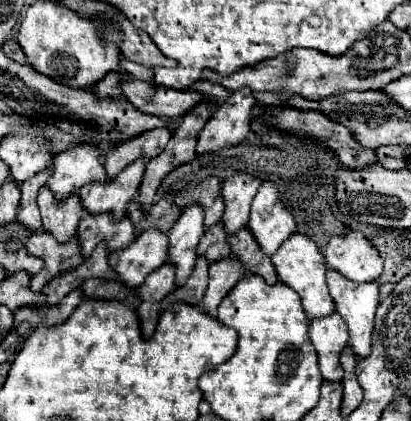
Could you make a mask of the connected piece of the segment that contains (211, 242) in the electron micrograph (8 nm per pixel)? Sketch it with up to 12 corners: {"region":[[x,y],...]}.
{"region":[[221,221],[207,229],[197,253],[209,261],[229,257]]}

